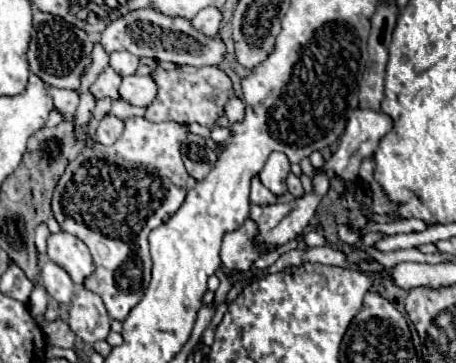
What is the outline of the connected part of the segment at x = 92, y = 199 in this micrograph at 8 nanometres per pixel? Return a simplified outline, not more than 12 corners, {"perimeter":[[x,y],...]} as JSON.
{"perimeter":[[129,117],[61,175],[55,219],[123,321],[185,201],[187,125]]}

